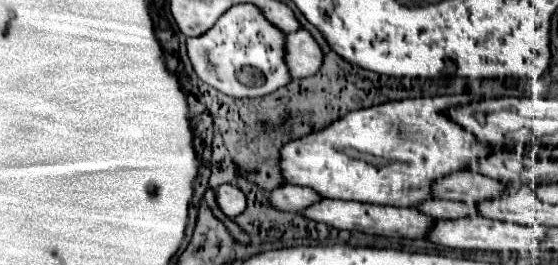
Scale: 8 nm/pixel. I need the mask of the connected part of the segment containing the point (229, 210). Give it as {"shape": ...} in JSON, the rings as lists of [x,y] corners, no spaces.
{"shape":[[[222,184],[216,188],[216,204],[228,218],[236,218],[246,208],[246,196],[240,192],[238,186]]]}

